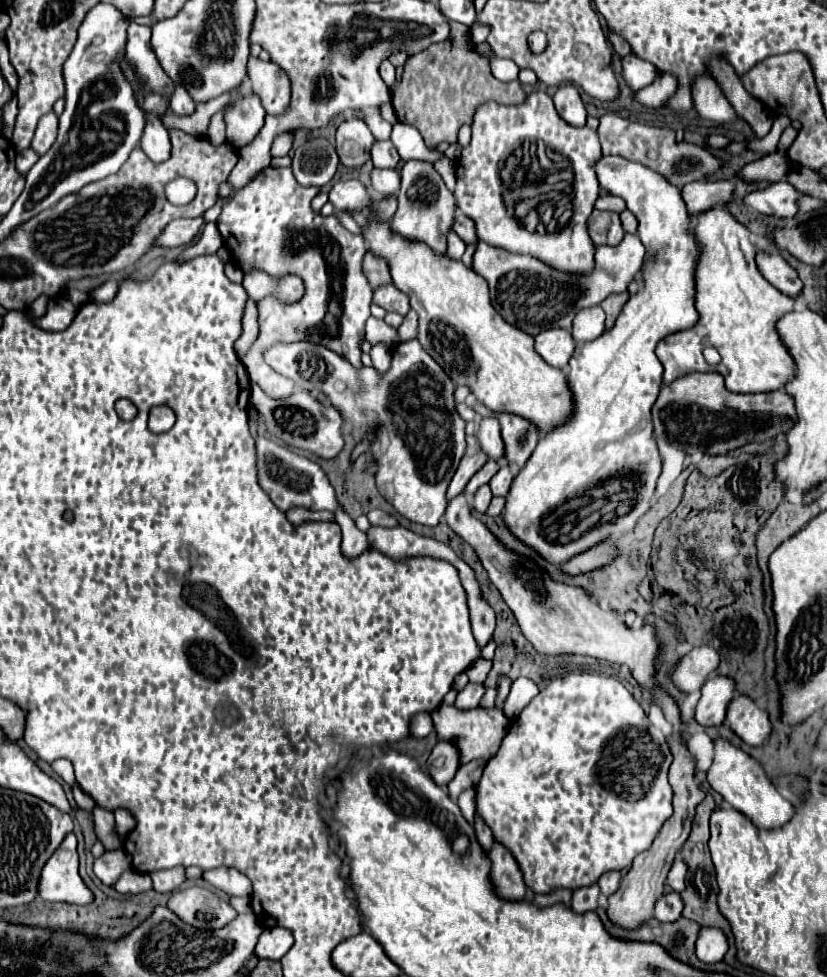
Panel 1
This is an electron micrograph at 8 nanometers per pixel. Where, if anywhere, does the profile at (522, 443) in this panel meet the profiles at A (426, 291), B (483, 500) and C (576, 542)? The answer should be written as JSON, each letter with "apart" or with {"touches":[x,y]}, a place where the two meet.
{"A":{"touches":[521,417]},"B":"apart","C":{"touches":[530,455]}}

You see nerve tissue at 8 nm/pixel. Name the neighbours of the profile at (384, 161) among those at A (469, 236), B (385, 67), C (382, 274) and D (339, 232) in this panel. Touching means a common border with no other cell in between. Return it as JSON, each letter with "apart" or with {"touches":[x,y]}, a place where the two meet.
{"A":"apart","B":"apart","C":"apart","D":"apart"}

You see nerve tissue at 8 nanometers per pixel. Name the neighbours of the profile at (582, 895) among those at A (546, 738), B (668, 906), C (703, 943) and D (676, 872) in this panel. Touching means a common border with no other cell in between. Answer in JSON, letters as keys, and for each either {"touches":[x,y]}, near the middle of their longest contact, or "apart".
{"A":{"touches":[584,886]},"B":"apart","C":"apart","D":"apart"}

